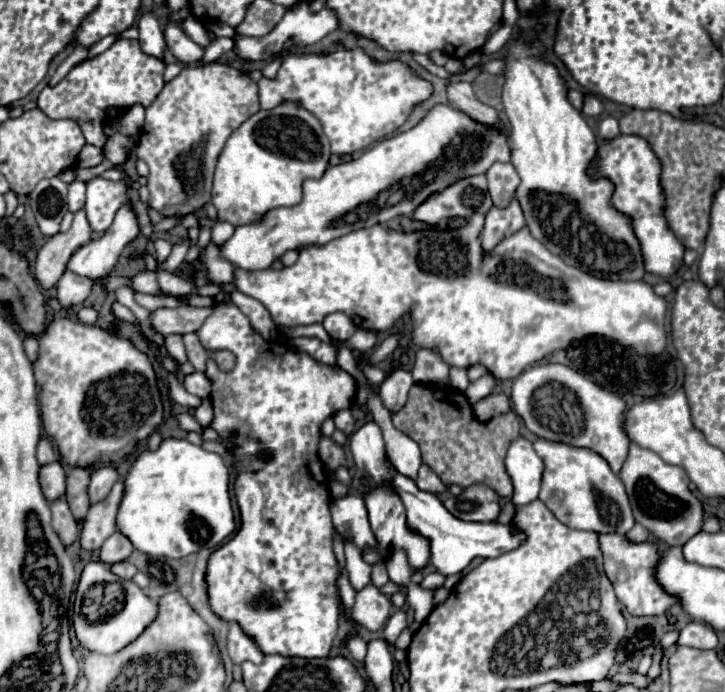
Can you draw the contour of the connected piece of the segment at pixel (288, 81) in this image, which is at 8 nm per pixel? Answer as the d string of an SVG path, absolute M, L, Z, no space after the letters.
M340 48L328 56L290 56L282 62L274 80L258 82L262 110L276 108L284 100L298 100L312 112L330 140L334 154L352 154L368 148L404 124L412 108L432 94L432 84L420 80L406 64L376 62L362 50Z

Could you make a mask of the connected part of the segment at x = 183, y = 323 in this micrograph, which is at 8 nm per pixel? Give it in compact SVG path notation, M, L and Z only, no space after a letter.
M180 306L180 308L160 308L152 312L152 324L158 334L188 334L212 312L212 306L208 308L192 308L192 306Z

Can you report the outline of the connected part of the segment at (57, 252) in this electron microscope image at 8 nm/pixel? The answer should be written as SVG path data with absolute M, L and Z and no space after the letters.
M78 210L74 214L72 228L66 234L56 234L52 236L38 252L36 264L34 264L34 276L42 288L52 288L60 280L62 272L66 270L66 264L70 256L90 242L92 238L92 228L86 220L84 210Z

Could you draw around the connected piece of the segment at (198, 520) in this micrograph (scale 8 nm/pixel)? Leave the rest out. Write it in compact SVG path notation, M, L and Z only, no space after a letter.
M166 438L162 440L162 444L158 446L158 450L144 450L142 454L136 456L134 464L130 466L128 474L124 476L124 496L122 496L122 502L120 502L120 508L118 508L118 516L116 516L116 526L118 530L132 542L132 546L144 554L150 554L150 556L166 556L166 558L184 558L192 552L198 552L206 546L206 536L208 536L208 548L216 548L220 546L234 530L236 530L236 524L234 524L234 512L232 512L232 504L230 504L230 494L228 494L228 480L230 480L230 472L228 472L228 466L224 462L224 458L220 454L214 454L214 452L208 452L204 450L202 446L194 446L190 444L188 440L178 440L178 438Z

